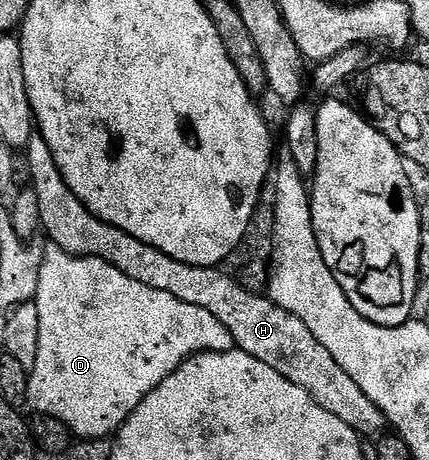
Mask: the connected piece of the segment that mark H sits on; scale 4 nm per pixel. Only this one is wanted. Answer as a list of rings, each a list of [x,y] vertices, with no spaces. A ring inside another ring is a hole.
[[[34,134],[26,145],[27,152],[31,185],[40,202],[41,225],[55,247],[71,256],[93,256],[104,260],[122,270],[122,274],[146,286],[154,286],[154,290],[166,290],[166,294],[174,294],[174,298],[182,298],[182,302],[210,310],[210,314],[230,330],[239,351],[258,358],[258,362],[266,362],[266,366],[278,370],[278,374],[305,388],[322,407],[330,410],[330,414],[342,418],[342,422],[361,434],[379,433],[379,428],[385,427],[386,417],[380,407],[360,389],[350,374],[346,374],[346,370],[342,370],[342,366],[338,366],[338,362],[334,362],[334,354],[330,354],[318,338],[308,335],[308,327],[298,317],[291,316],[267,295],[248,293],[239,279],[223,276],[219,267],[203,268],[178,262],[162,254],[162,250],[126,234],[126,230],[118,230],[99,220],[91,207],[87,203],[84,205],[72,193],[73,187],[62,178],[53,151],[43,136]]]

